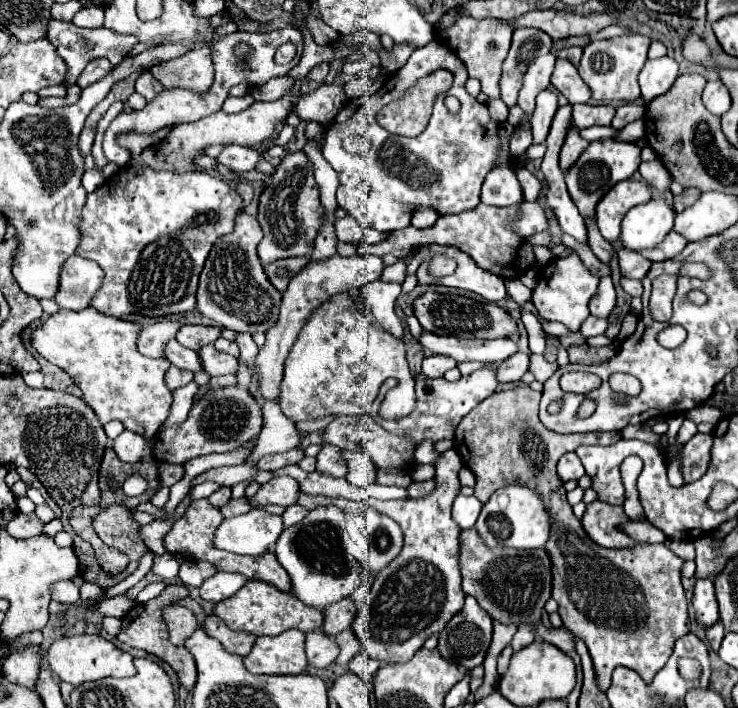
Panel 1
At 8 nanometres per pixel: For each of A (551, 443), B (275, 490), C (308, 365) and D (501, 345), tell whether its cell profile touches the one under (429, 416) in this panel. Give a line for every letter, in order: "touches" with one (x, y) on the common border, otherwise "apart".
A: touches (469, 412)
B: apart
C: touches (408, 413)
D: touches (492, 362)

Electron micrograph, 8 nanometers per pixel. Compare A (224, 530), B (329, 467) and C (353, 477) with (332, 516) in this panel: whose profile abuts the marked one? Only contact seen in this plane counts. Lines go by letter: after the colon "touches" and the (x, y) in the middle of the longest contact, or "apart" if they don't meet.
A: touches (277, 539)
B: apart
C: apart

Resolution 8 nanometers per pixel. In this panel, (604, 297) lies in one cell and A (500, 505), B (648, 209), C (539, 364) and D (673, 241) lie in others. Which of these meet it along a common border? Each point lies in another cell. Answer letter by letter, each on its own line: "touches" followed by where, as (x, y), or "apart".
A: apart
B: apart
C: apart
D: apart

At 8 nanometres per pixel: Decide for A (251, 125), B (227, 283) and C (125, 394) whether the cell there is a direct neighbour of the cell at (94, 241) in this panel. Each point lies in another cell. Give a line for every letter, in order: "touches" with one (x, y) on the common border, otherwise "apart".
A: touches (174, 171)
B: touches (208, 256)
C: touches (105, 312)

